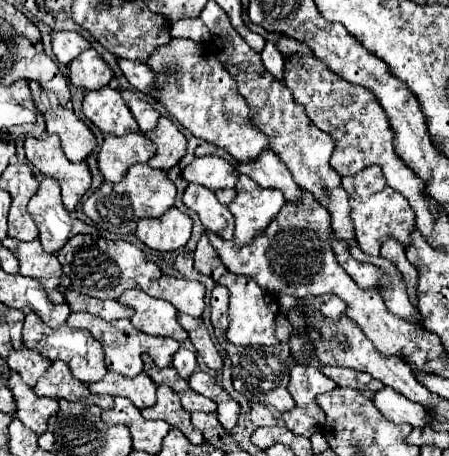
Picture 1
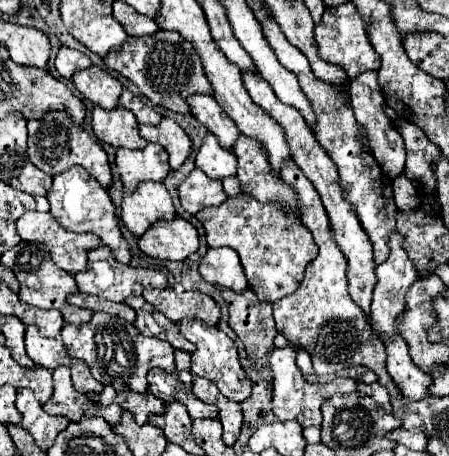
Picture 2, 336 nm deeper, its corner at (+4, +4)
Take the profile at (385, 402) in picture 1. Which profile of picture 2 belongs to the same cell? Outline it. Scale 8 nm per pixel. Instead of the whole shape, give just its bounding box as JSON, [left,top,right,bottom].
[357,382,391,412]

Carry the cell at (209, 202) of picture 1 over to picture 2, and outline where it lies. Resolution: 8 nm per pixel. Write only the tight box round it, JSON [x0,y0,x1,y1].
[179,168,227,214]

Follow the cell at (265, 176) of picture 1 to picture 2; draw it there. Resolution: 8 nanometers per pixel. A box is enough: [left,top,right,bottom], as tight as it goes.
[187,94,241,150]

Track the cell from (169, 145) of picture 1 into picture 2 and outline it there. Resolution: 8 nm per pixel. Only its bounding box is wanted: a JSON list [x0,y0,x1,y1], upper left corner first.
[139,116,193,170]

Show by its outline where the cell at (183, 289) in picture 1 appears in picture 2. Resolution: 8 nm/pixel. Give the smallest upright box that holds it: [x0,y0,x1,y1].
[153,288,221,326]

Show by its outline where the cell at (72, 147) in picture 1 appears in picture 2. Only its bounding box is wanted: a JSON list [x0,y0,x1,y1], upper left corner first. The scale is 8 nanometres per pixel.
[27,112,111,188]

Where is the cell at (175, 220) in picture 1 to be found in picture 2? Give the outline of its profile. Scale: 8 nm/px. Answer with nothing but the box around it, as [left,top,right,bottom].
[139,218,199,260]

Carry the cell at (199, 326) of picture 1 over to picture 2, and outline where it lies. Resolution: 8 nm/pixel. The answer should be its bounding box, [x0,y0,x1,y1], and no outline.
[179,318,251,402]

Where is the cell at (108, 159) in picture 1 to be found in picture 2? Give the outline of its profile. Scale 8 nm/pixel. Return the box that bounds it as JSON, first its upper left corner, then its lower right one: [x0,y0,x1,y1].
[115,144,171,192]

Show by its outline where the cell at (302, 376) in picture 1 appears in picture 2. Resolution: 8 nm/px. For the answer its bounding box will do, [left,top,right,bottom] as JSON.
[269,346,357,428]

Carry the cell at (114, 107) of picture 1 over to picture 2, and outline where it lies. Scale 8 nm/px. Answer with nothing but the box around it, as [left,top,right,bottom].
[91,106,147,148]

